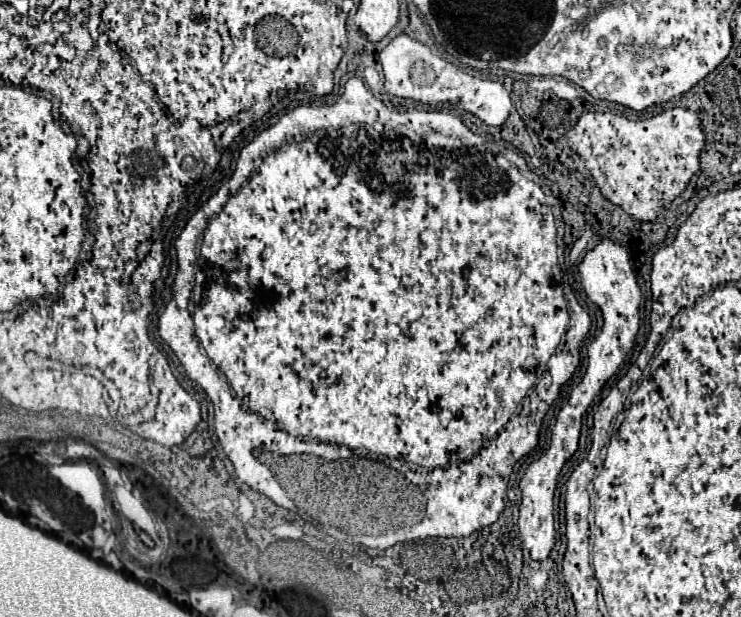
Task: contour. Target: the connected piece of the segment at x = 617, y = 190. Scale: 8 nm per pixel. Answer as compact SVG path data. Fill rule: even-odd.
M671 108L647 120L587 112L567 132L567 138L585 160L603 196L643 222L655 220L665 204L685 190L689 178L699 170L699 154L705 146L701 120L687 108Z

